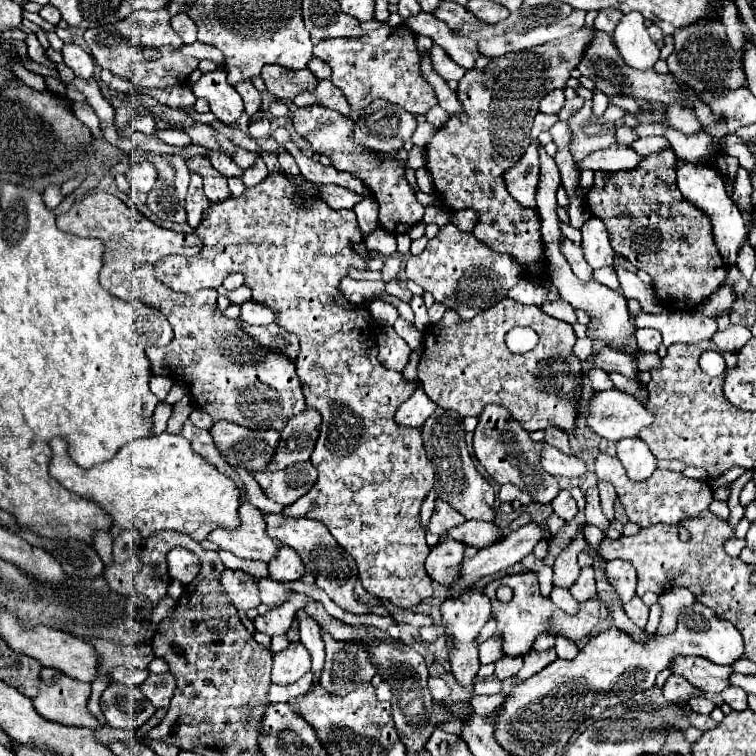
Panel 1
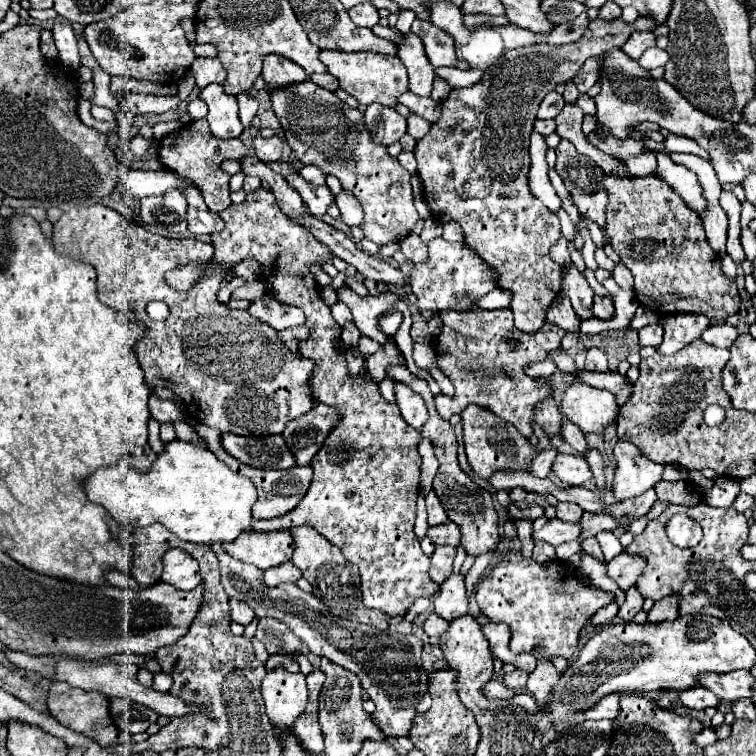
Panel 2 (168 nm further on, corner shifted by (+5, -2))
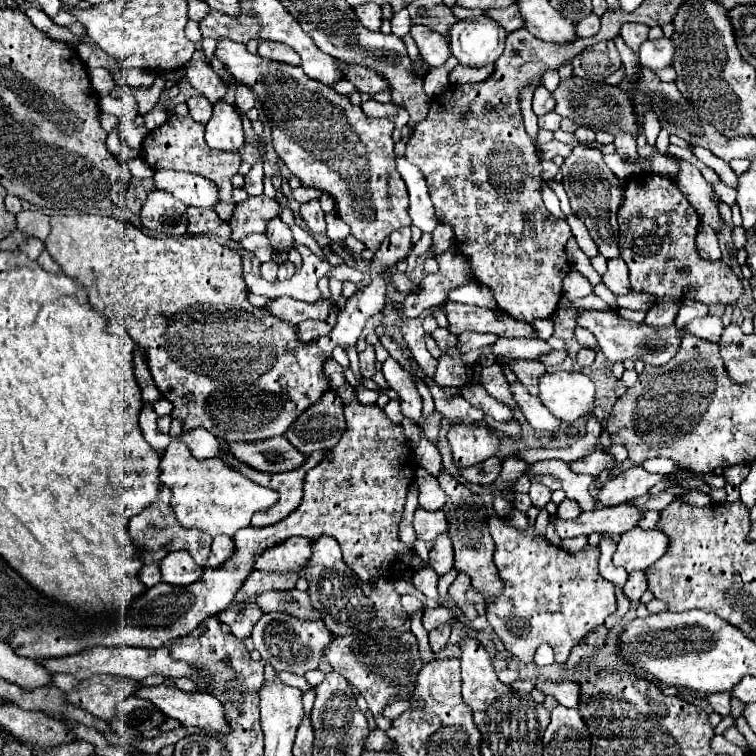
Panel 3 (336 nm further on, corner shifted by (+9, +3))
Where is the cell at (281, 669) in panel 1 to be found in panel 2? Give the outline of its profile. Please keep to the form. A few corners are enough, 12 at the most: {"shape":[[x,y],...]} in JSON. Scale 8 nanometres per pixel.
{"shape":[[268,671],[262,699],[272,727],[284,733],[304,713],[306,677]]}

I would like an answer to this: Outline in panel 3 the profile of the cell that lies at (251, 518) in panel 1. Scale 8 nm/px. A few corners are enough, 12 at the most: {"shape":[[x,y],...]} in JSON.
{"shape":[[292,536],[256,556],[266,572],[302,570],[310,540]]}

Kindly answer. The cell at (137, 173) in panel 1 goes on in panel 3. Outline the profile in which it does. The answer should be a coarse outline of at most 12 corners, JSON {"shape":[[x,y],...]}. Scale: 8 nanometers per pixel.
{"shape":[[156,170],[154,188],[186,206],[212,208],[212,180],[174,170]]}

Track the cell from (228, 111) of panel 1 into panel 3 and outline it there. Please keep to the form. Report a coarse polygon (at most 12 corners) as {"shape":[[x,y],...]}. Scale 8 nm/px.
{"shape":[[226,100],[214,104],[206,144],[240,150],[242,120]]}

